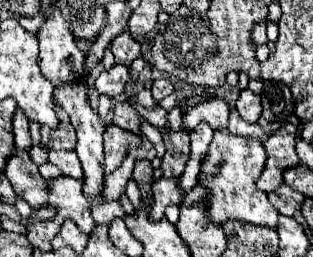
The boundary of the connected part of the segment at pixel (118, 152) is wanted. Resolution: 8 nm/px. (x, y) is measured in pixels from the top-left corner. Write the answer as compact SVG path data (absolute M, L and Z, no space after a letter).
M108 126L104 130L104 172L110 174L114 172L122 158L126 156L126 146L130 146L130 142L138 142L138 138L130 138L130 134L122 134L122 130L118 130L116 126Z

